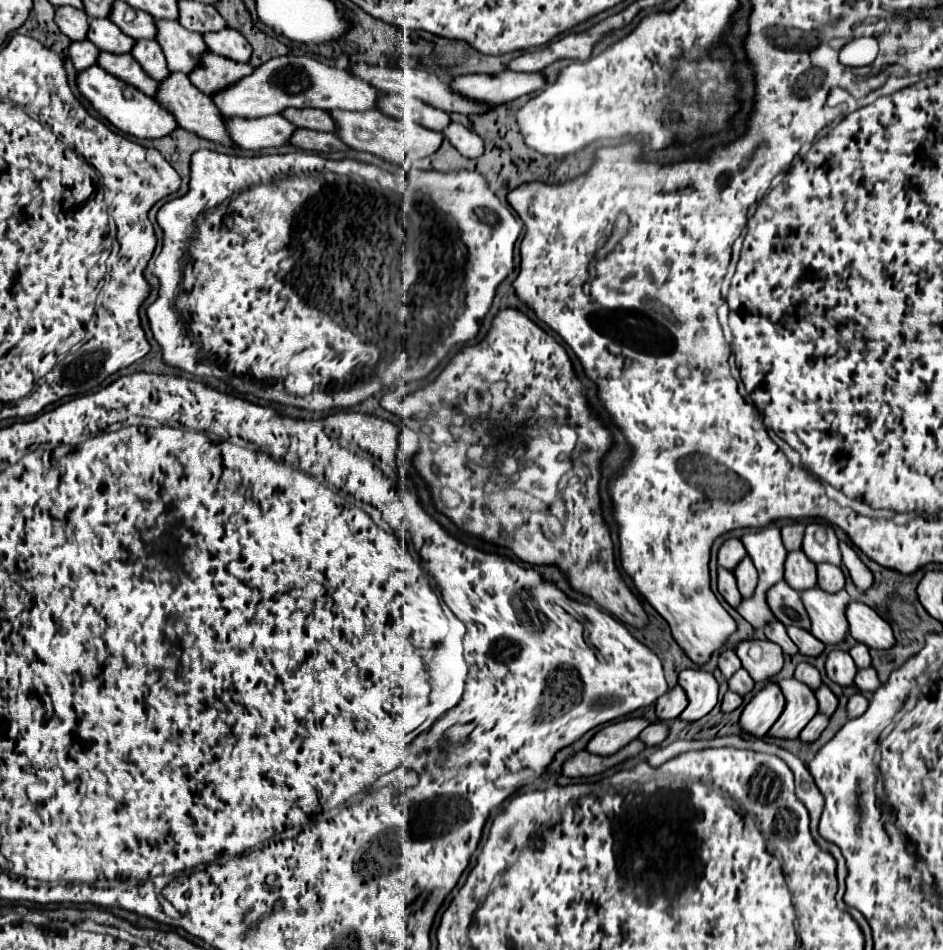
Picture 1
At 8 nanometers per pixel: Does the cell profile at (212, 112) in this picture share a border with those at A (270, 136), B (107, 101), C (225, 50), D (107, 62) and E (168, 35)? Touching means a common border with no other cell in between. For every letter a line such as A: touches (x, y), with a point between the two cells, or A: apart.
A: touches (229, 134)
B: touches (167, 108)
C: apart
D: touches (158, 89)
E: touches (180, 72)

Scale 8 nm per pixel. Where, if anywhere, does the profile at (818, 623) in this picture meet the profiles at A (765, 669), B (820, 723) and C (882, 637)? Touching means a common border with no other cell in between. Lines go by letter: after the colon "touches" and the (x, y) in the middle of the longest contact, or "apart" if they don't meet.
A: apart
B: apart
C: touches (846, 617)

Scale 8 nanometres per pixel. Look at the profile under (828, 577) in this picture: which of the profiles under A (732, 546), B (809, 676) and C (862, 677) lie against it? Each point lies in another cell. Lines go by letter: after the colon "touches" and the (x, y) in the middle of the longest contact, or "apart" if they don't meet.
A: apart
B: apart
C: apart

